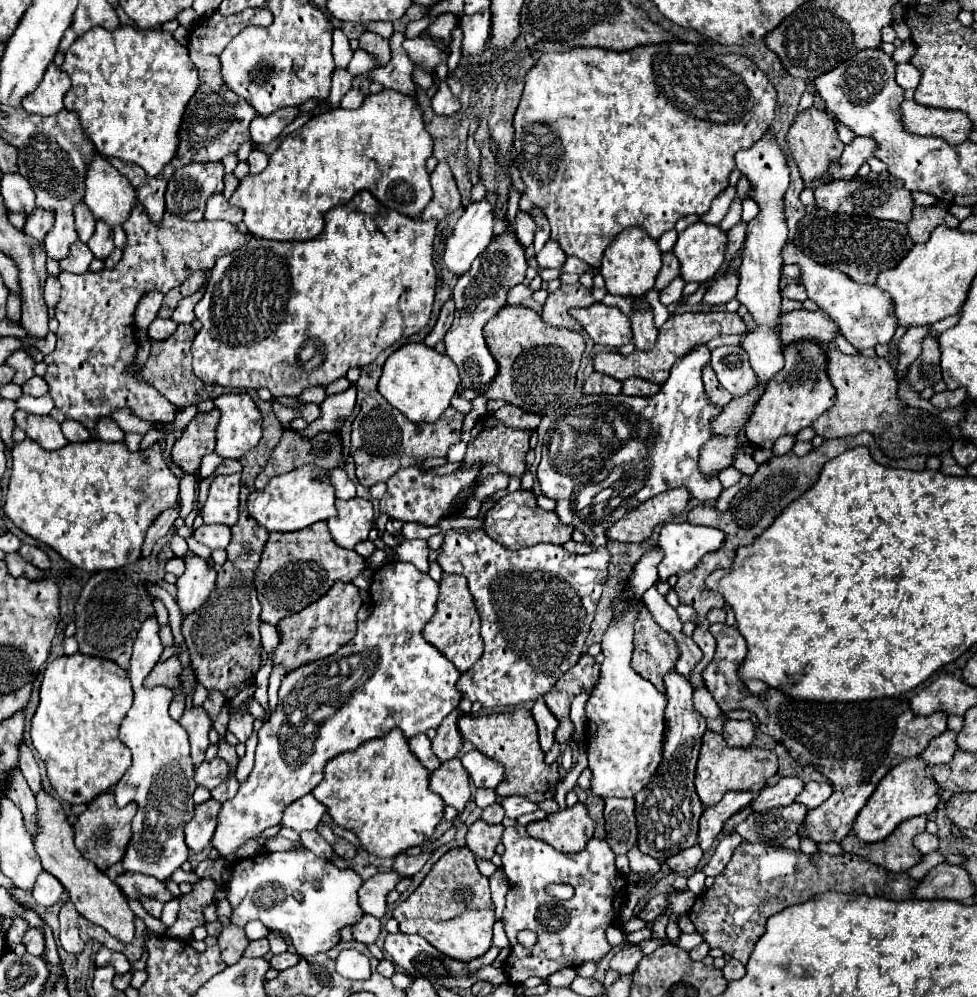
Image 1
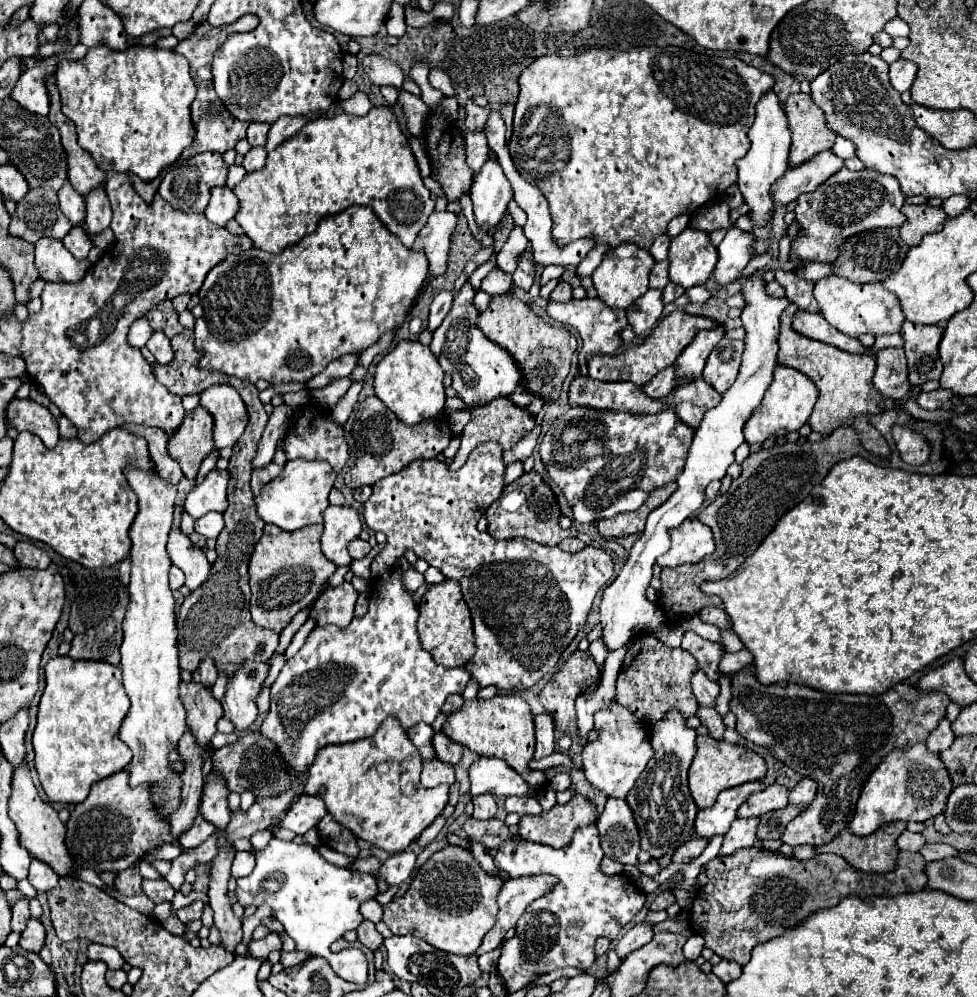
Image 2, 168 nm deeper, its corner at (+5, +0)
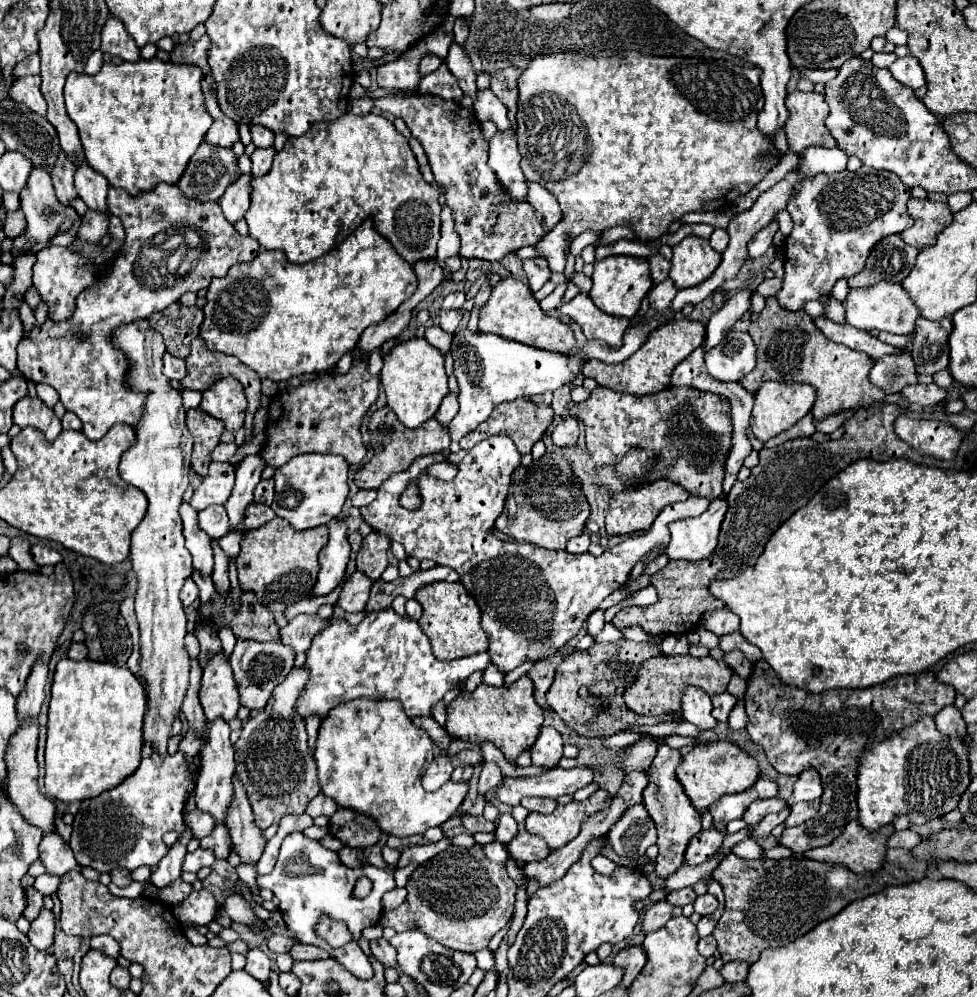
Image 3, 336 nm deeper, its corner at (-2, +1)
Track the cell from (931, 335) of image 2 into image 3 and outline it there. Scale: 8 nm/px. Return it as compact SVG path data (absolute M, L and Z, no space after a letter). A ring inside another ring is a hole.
M926 318L916 320L912 358L916 374L936 374L948 368L948 336L952 332L952 320L942 318L930 322Z

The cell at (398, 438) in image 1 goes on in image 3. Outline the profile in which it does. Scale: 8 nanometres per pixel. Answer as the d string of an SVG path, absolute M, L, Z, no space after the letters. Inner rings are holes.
M382 406L370 416L370 438L372 438L372 448L374 454L372 458L354 474L354 484L358 488L378 488L388 476L406 470L418 456L434 454L434 452L444 452L450 446L450 434L448 428L442 426L436 418L430 418L426 424L420 428L406 428L404 424L394 422L394 414L390 412L388 406Z

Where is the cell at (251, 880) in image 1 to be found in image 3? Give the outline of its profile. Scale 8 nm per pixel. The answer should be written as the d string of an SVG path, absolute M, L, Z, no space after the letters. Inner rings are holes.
M294 832L294 834L284 838L274 870L270 874L258 876L256 884L258 884L258 888L270 888L274 892L274 896L282 902L284 922L296 934L298 942L314 944L314 946L328 950L332 958L338 958L340 964L344 964L354 976L360 976L360 980L370 980L370 976L374 976L370 960L362 952L362 948L358 946L356 940L360 938L362 928L374 926L378 922L378 918L382 914L382 904L380 904L382 894L396 886L392 870L382 870L376 866L366 866L366 868L358 868L358 870L348 868L340 862L336 852L322 848L316 840L308 840L302 832ZM360 876L368 876L374 884L370 896L366 896L366 898L354 898L352 896L354 884ZM320 916L344 922L348 926L348 930L352 932L354 942L350 942L338 950L332 950L328 946L328 942L316 934L316 928L314 928L316 922L314 920Z

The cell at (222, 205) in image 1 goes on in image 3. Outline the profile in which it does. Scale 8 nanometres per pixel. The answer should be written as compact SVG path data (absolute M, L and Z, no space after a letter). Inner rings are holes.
M242 174L234 184L230 184L226 188L224 196L218 200L226 220L230 224L242 220L250 208L250 180L252 180L252 176Z

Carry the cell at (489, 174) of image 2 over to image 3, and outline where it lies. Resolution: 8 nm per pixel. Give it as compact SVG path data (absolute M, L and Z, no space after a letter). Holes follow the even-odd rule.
M496 132L490 140L488 166L494 170L502 190L508 192L510 200L526 198L526 178L520 170L520 152L516 146L514 132Z

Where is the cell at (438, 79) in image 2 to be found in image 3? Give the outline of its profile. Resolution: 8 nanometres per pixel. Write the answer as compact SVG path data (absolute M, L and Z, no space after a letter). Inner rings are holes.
M442 62L442 66L438 70L434 70L432 74L422 78L420 92L436 94L444 100L454 100L454 102L460 102L464 98L460 86L458 86L458 78L454 78L454 74L448 70L446 62Z

